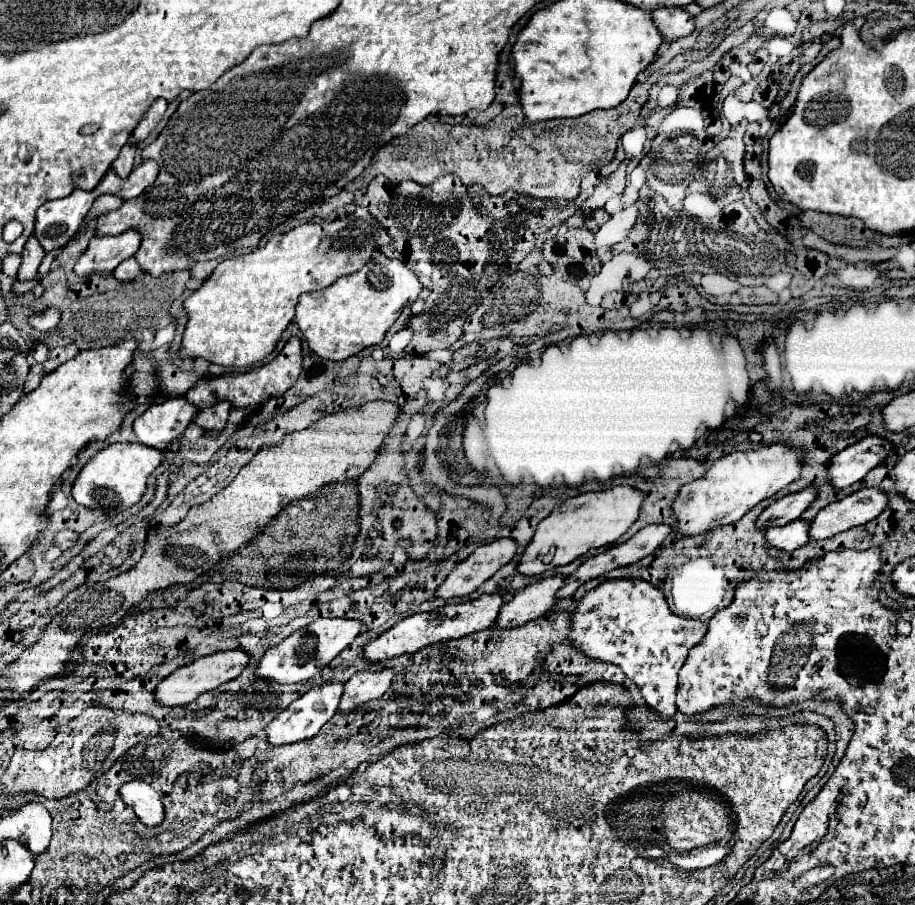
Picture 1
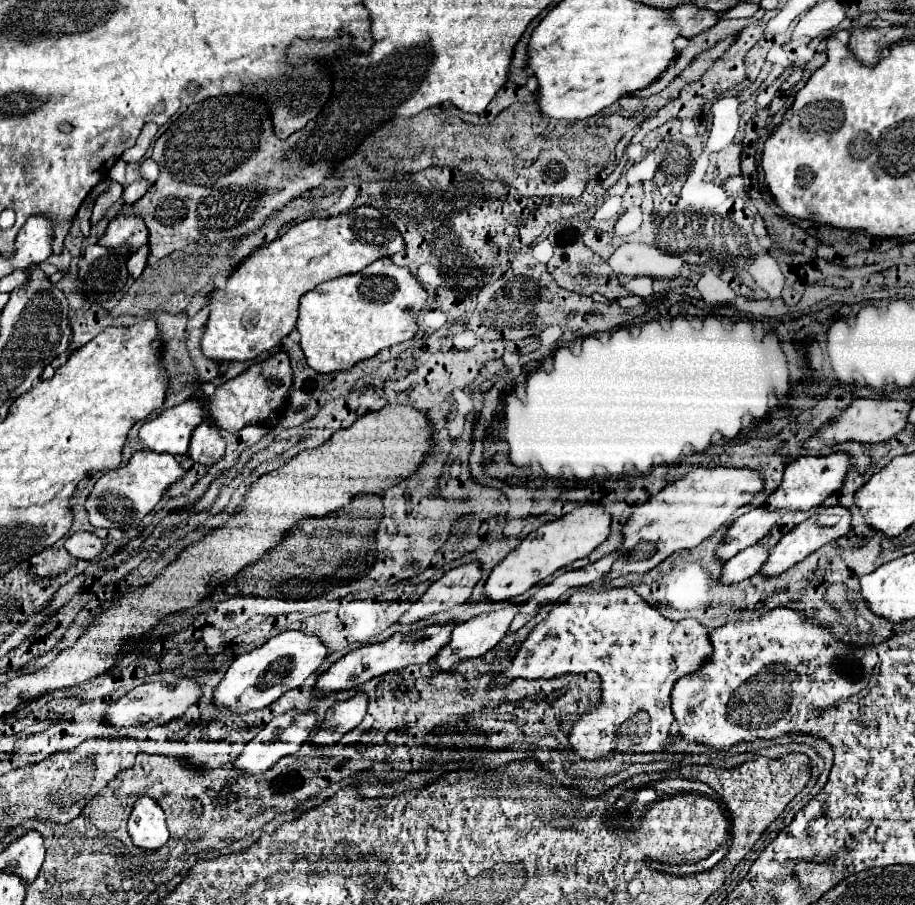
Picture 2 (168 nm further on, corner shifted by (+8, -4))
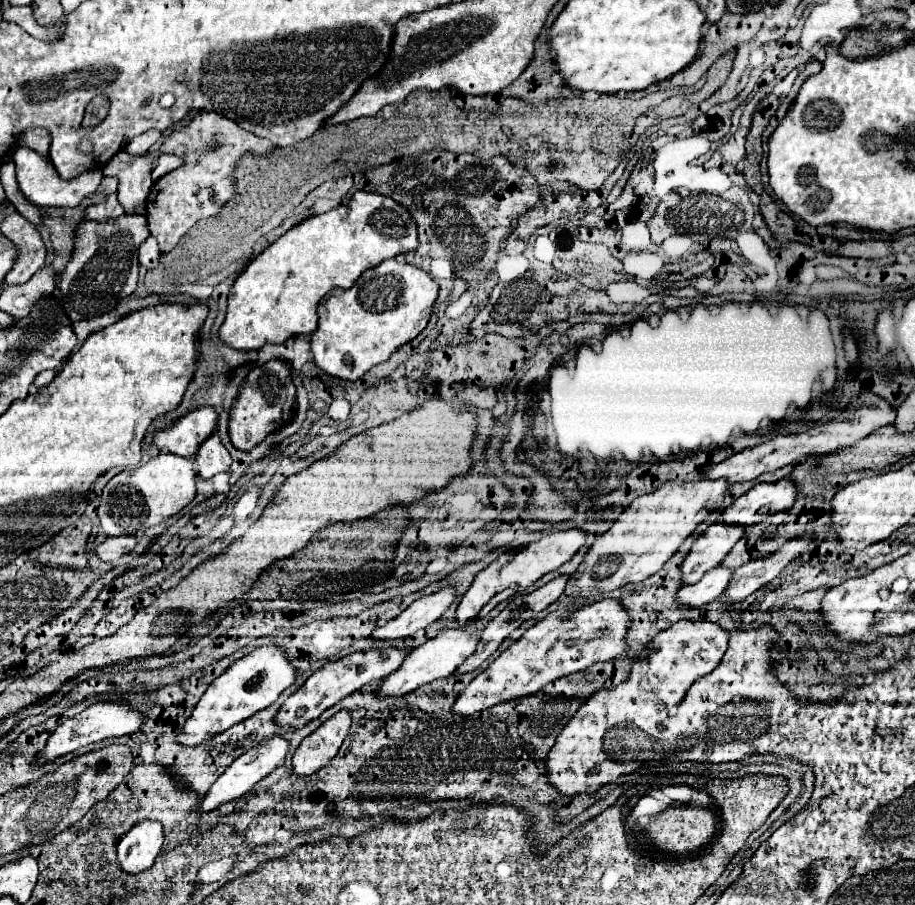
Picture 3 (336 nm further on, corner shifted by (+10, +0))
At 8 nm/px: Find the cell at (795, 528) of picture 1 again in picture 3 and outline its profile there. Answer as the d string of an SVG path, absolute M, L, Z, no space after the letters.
M716 566L714 570L706 572L700 582L682 586L676 594L676 604L686 608L704 608L706 604L716 600L722 594L722 590L726 590L730 578L732 572L728 568Z

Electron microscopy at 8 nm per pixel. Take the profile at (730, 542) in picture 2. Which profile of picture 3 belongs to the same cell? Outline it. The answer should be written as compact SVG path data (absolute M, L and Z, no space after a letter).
M712 524L708 526L692 544L688 556L680 568L680 582L682 584L696 584L708 570L718 566L726 552L738 542L744 534L742 526L726 526L726 524Z

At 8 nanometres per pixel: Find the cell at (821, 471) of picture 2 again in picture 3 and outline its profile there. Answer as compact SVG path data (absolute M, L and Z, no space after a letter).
M780 480L776 484L758 484L742 494L732 506L728 506L722 512L720 522L736 526L758 524L766 516L790 508L796 496L796 486L790 480Z

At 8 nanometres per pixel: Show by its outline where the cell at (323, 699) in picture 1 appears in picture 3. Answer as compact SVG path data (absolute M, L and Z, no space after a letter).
M276 736L276 738L270 738L270 740L260 742L258 746L254 746L252 750L248 750L248 752L242 754L240 758L236 758L236 760L226 768L226 772L210 786L210 790L206 792L206 796L204 796L202 804L200 804L200 812L202 812L202 814L212 812L212 810L216 810L218 806L222 806L222 804L226 804L226 802L232 802L232 800L236 800L236 798L240 798L240 796L244 796L254 784L258 784L258 782L260 782L262 778L266 778L272 770L276 770L276 766L286 758L288 746L290 746L290 744L288 744L284 738Z

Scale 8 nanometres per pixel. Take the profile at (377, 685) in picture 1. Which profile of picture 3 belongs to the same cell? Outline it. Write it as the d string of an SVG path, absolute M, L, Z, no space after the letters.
M342 710L326 720L316 732L300 742L292 756L292 772L296 776L310 776L324 768L340 750L350 730L350 712Z

